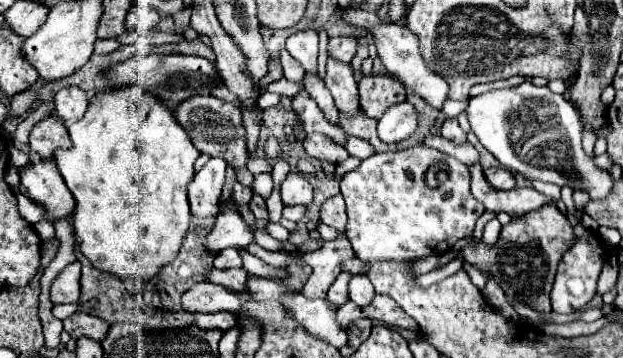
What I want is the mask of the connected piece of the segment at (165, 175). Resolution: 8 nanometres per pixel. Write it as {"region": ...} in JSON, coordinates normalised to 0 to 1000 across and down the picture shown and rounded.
{"region":[[[202,240],[167,251],[167,263],[151,263],[138,324],[125,341],[116,341],[109,352],[109,369],[116,391],[112,419],[90,419],[87,453],[83,441],[61,447],[51,464],[32,469],[32,536],[74,581],[77,620],[109,609],[119,592],[116,631],[125,693],[161,760],[189,771],[193,782],[244,782],[263,743],[276,737],[289,698],[289,676],[302,648],[305,581],[299,525],[311,497],[311,447],[321,436],[321,425],[308,408],[302,374],[279,335],[276,307],[238,257],[228,257],[225,240]]]}

